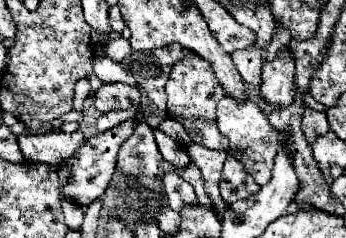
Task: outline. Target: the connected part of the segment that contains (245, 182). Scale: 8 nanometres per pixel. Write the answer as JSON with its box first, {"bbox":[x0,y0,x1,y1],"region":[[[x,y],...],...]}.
{"bbox":[219,156,259,204],"region":[[[227,156],[225,160],[225,168],[223,168],[219,186],[221,186],[221,196],[227,204],[243,200],[259,190],[257,182],[247,172],[243,172],[241,164],[237,164],[233,156]]]}

